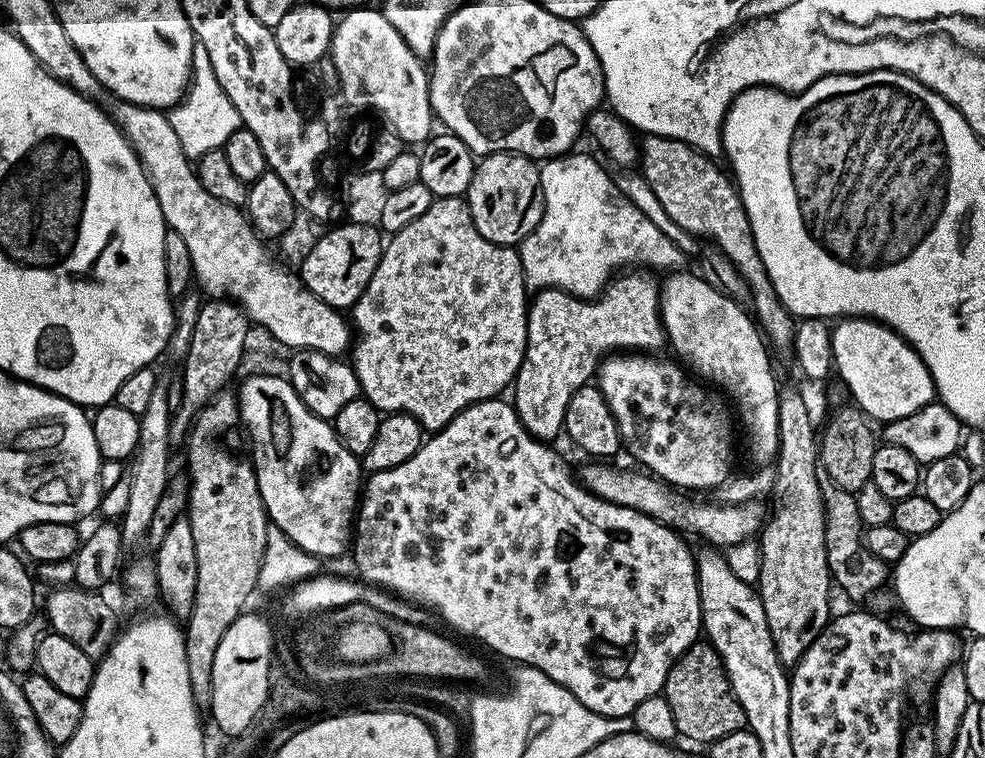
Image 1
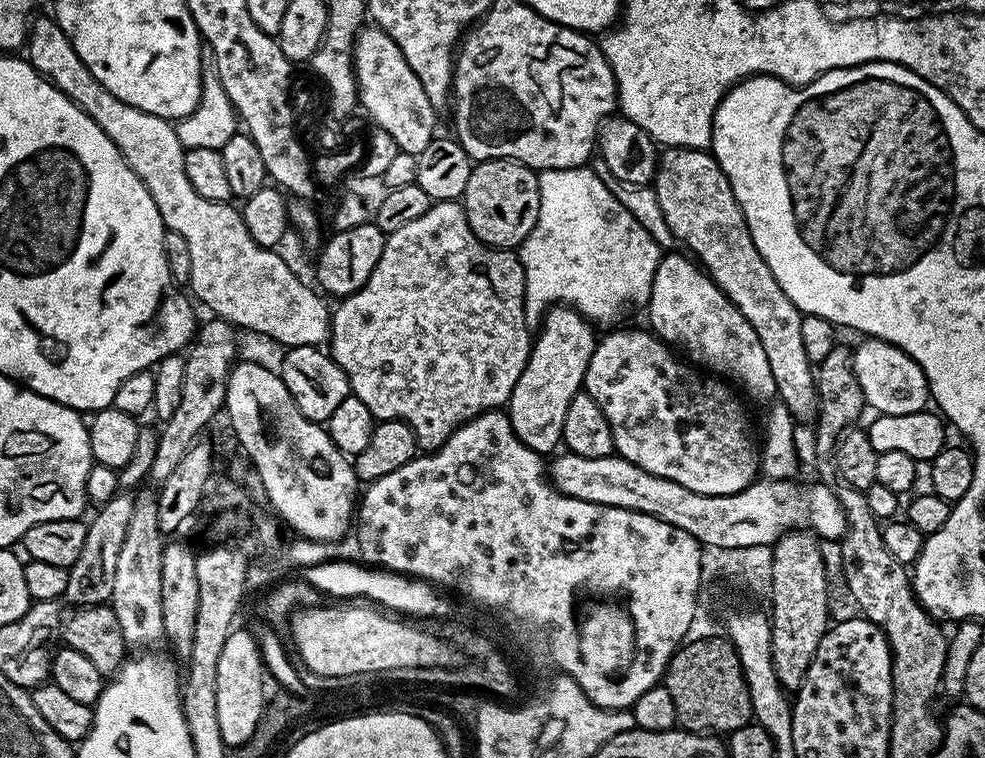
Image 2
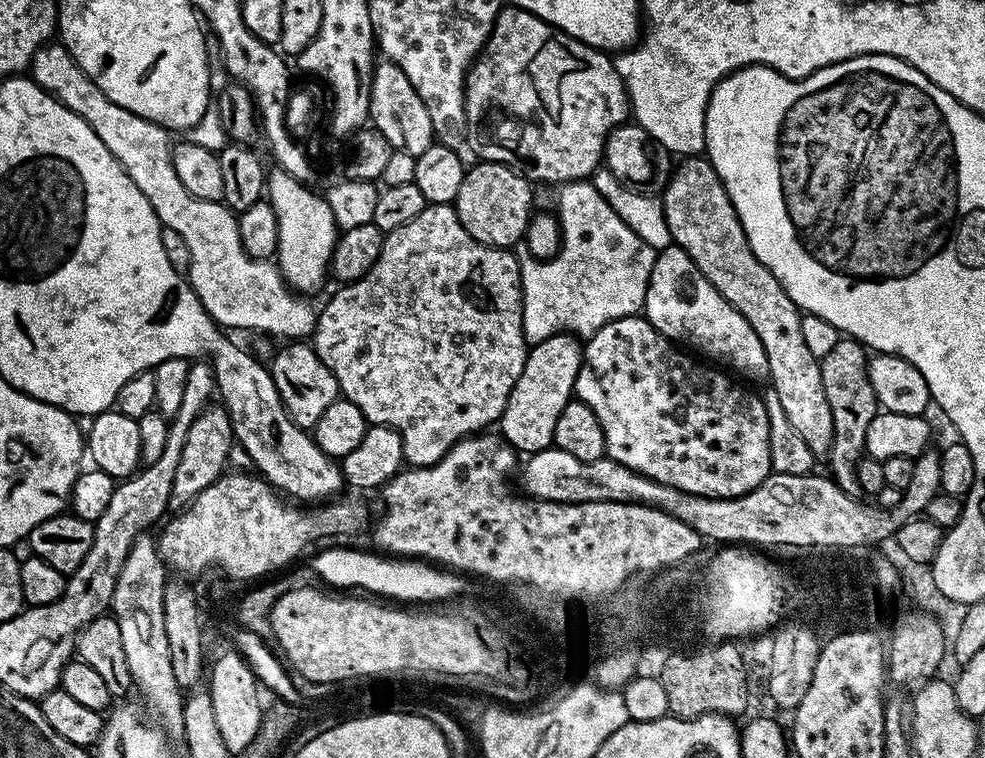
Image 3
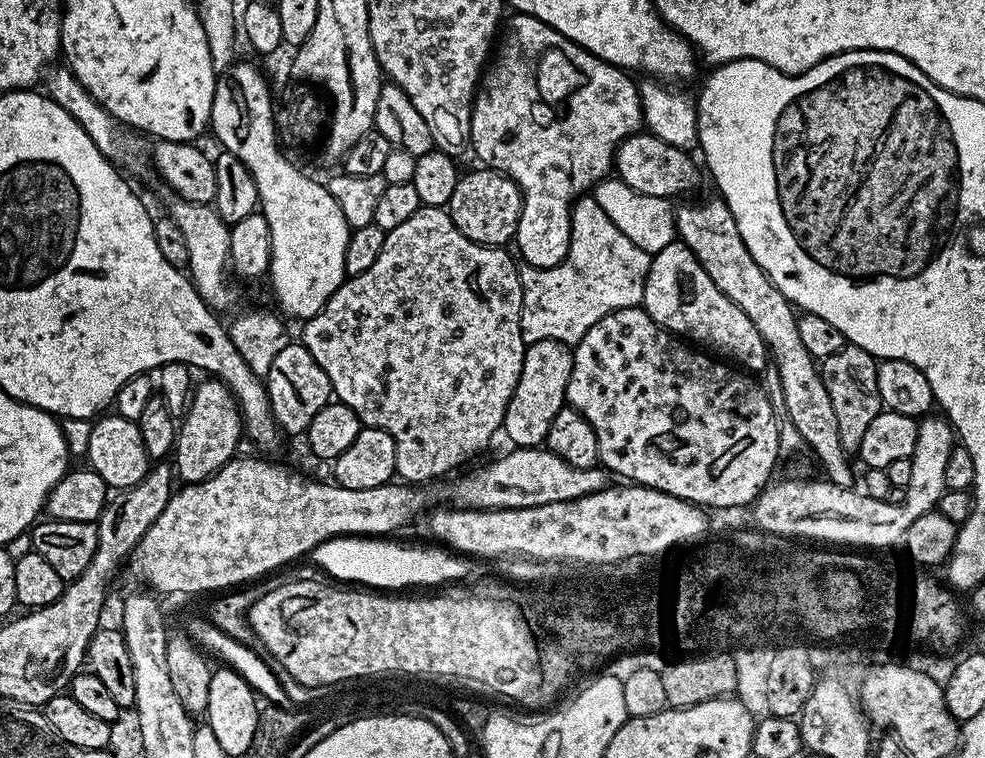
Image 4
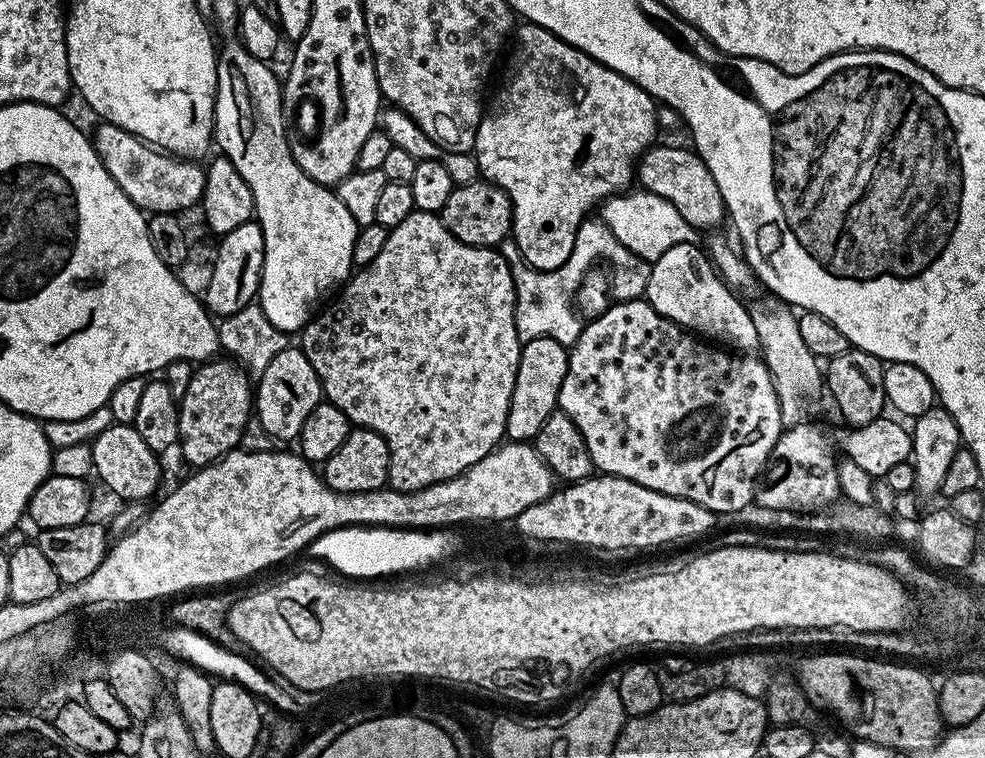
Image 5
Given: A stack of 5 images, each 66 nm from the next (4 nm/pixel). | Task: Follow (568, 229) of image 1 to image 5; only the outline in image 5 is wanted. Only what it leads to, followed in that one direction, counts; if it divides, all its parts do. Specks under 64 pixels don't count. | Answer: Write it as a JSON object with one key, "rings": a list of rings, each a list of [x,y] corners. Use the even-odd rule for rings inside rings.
{"rings":[[[585,218],[578,226],[574,250],[570,250],[570,258],[566,258],[562,266],[558,266],[552,272],[533,271],[527,266],[513,267],[512,277],[516,287],[516,329],[521,342],[545,336],[554,338],[554,342],[565,346],[576,343],[580,336],[582,316],[574,303],[574,297],[580,287],[580,281],[591,268],[601,263],[599,260],[608,260],[606,268],[610,273],[610,292],[617,301],[638,300],[647,293],[651,263],[618,242],[618,238],[600,218],[592,219]]]}

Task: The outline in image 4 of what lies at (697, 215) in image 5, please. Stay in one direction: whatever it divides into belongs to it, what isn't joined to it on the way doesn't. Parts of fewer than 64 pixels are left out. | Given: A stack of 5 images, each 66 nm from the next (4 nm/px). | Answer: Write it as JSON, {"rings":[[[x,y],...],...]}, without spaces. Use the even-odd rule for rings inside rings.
{"rings":[[[641,130],[635,136],[627,136],[616,148],[614,172],[620,181],[638,194],[675,198],[683,192],[694,191],[700,184],[700,172],[688,155],[685,149],[675,148],[651,132]]]}

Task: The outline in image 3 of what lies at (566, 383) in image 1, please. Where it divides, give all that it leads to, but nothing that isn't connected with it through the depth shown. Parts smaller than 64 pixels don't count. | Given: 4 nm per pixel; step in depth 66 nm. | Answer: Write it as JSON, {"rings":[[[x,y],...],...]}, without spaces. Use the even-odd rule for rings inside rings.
{"rings":[[[571,334],[551,336],[529,347],[522,374],[518,374],[518,382],[514,382],[506,410],[498,421],[499,435],[517,453],[531,454],[553,447],[554,426],[558,414],[562,414],[562,406],[573,399],[581,359],[581,341]]]}

